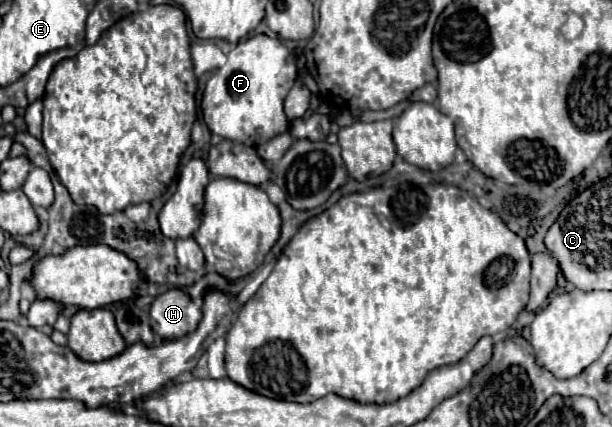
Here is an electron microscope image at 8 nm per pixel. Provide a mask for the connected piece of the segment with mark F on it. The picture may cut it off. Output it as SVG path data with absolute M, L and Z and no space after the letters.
M254 35L240 41L236 49L228 53L226 65L216 69L216 73L206 83L202 97L206 125L214 135L250 147L258 147L272 137L286 133L290 121L282 103L292 89L296 75L296 57L278 39L268 35Z

